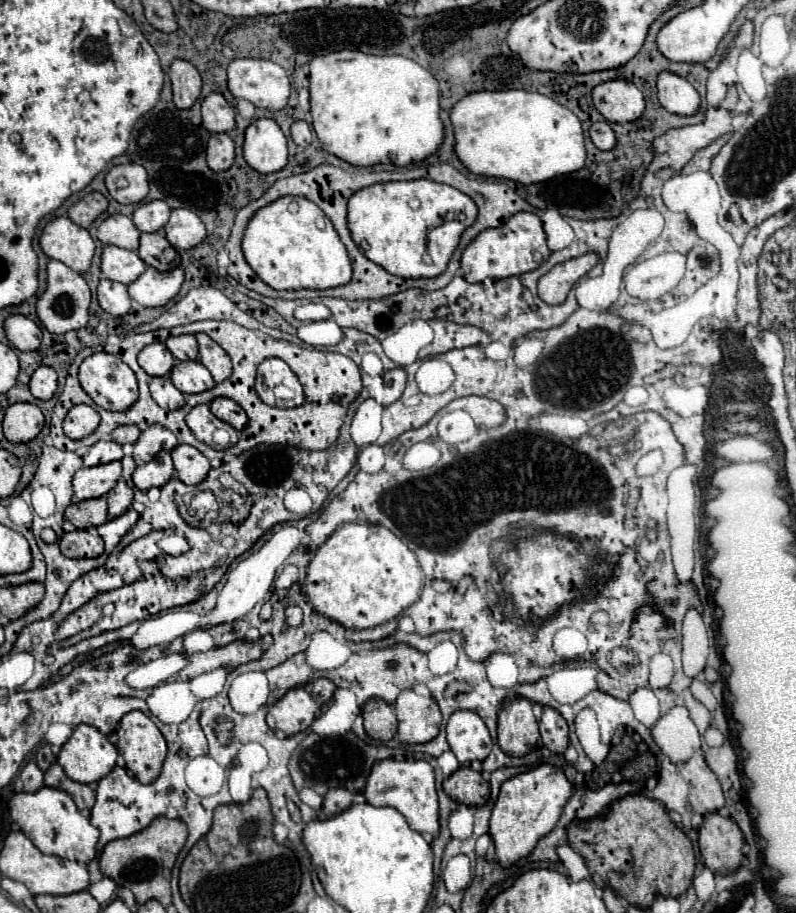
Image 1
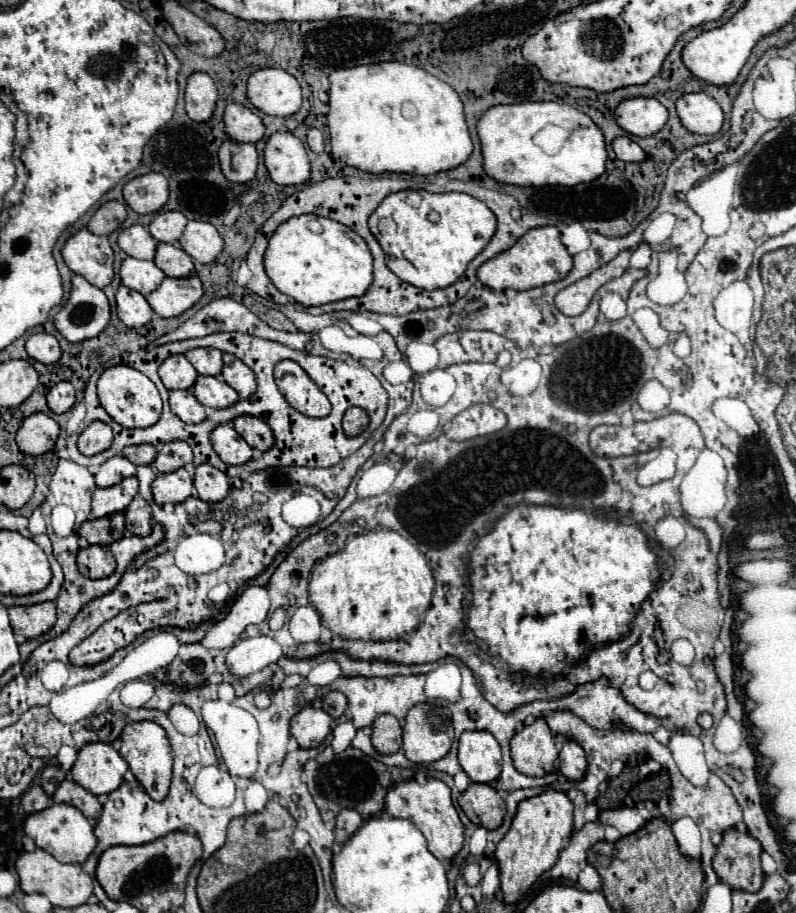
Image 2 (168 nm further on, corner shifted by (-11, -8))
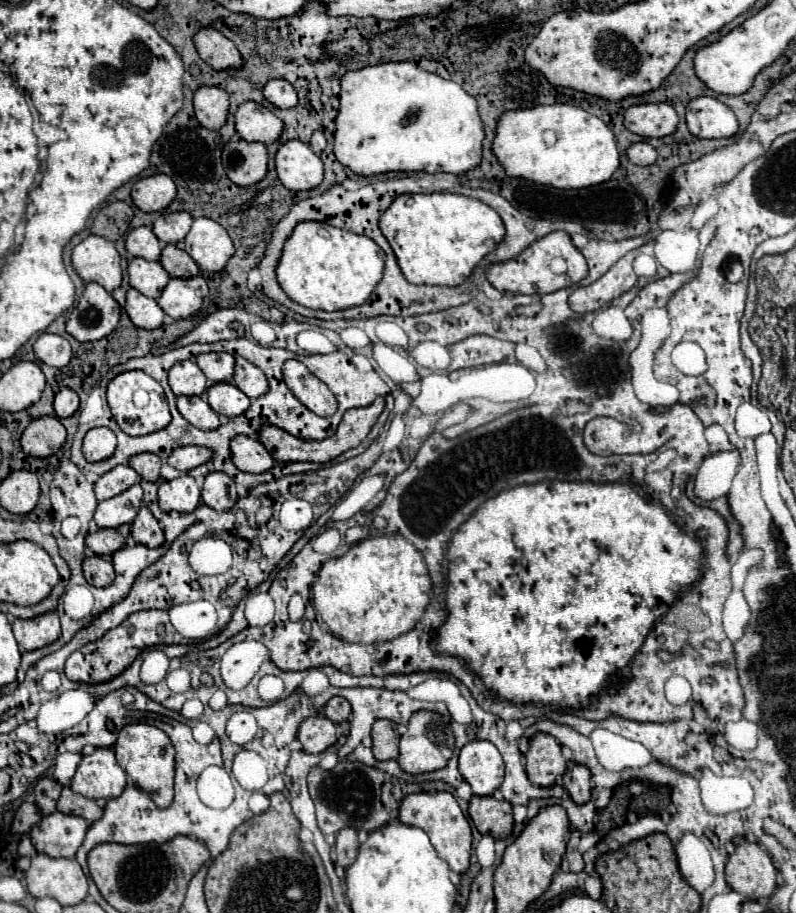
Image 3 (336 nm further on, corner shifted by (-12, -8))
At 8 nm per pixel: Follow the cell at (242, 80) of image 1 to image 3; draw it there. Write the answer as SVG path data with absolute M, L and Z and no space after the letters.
M272 79L264 87L264 97L278 109L292 109L298 103L294 87L284 79Z

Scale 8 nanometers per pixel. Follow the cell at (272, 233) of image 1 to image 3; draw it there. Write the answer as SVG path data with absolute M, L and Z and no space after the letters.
M304 221L296 225L284 245L276 275L280 287L292 301L310 309L340 311L368 301L370 293L382 279L384 261L384 251L370 237L332 227L328 223Z

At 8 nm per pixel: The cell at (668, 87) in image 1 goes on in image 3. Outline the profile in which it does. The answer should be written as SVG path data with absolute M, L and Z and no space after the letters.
M696 97L686 109L686 123L698 139L728 139L738 131L734 111L714 97Z

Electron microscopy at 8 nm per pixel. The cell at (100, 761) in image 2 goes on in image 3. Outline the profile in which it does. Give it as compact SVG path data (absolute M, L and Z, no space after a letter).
M96 749L92 755L82 757L82 763L78 765L78 771L70 785L74 793L90 797L90 799L114 799L124 791L124 787L126 787L126 773L118 765L112 749Z

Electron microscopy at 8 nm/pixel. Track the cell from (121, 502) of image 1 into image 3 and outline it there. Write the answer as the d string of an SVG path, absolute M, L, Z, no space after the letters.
M146 505L140 507L140 511L132 523L132 539L150 549L160 547L164 543L164 533Z

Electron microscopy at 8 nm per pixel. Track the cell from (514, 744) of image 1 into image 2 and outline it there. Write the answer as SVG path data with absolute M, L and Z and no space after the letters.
M537 717L531 725L515 733L511 741L511 759L515 769L529 777L543 777L555 769L555 737L543 717Z

